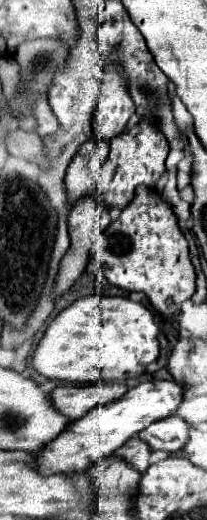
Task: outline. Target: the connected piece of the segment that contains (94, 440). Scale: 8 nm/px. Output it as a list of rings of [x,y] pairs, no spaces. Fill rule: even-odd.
[[[145,381],[139,383],[137,387],[129,389],[121,399],[107,403],[105,407],[95,407],[93,411],[89,411],[89,415],[71,421],[67,425],[67,429],[53,439],[53,443],[45,445],[37,455],[41,455],[41,467],[45,467],[45,471],[75,471],[75,473],[85,473],[92,464],[92,461],[99,461],[107,455],[111,455],[113,451],[117,451],[117,447],[121,447],[125,441],[129,441],[133,435],[137,435],[139,431],[147,429],[151,423],[161,421],[169,415],[173,415],[181,401],[185,397],[185,387],[181,387],[181,383],[177,381]]]

